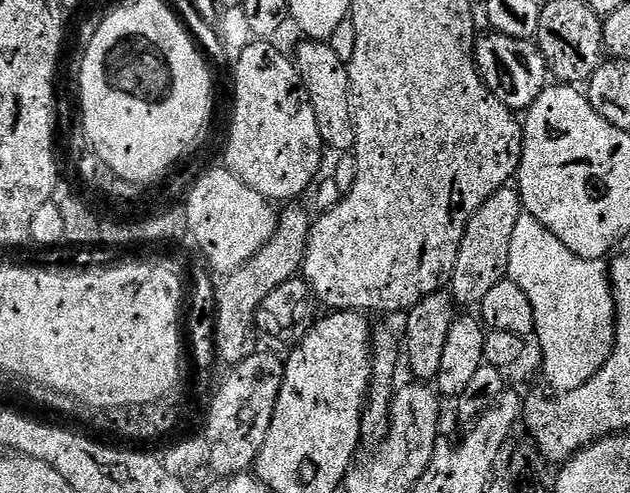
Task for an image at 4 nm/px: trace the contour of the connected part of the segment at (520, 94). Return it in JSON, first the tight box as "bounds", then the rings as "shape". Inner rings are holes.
{"bounds":[474,31,549,111],"shape":[[[486,31],[474,42],[474,59],[481,79],[492,95],[499,97],[512,111],[525,111],[549,85],[545,55],[532,40],[513,38],[507,34]]]}

